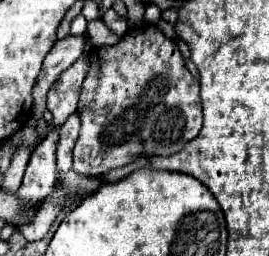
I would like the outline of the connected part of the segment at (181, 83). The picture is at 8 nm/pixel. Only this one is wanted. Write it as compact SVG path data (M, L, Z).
M158 27L130 29L114 47L94 47L90 51L90 69L84 79L82 97L78 103L80 135L74 145L74 171L82 175L104 175L110 169L124 167L138 157L174 155L188 141L198 137L202 129L200 85L184 65L178 45L168 39Z

